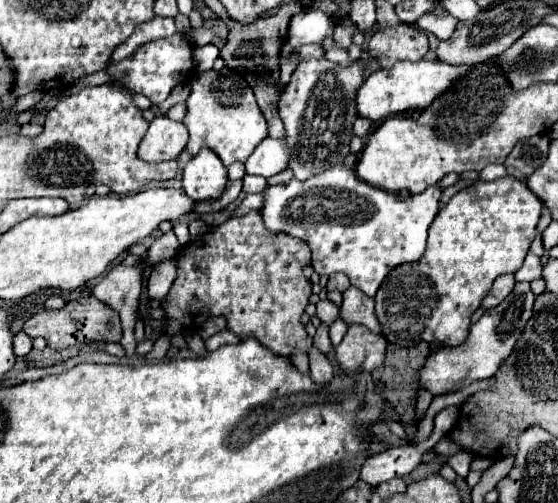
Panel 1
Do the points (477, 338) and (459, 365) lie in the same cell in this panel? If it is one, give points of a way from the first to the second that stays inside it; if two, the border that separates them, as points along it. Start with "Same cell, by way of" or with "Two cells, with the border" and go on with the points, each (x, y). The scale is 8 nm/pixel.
Same cell, by way of (469, 353)

